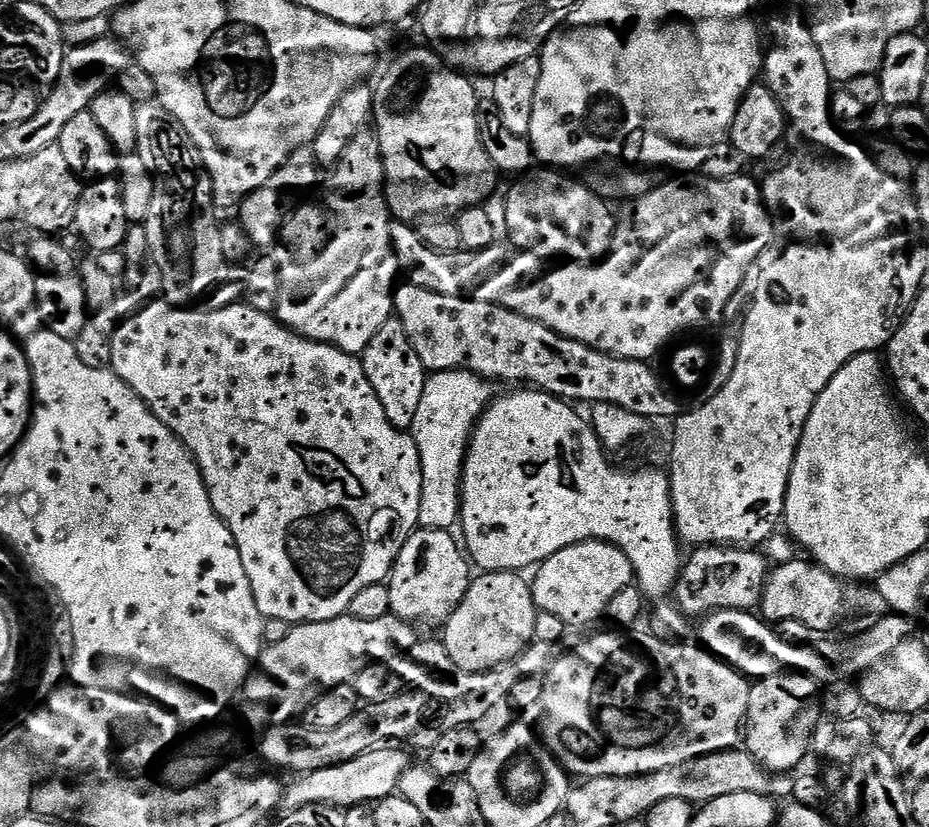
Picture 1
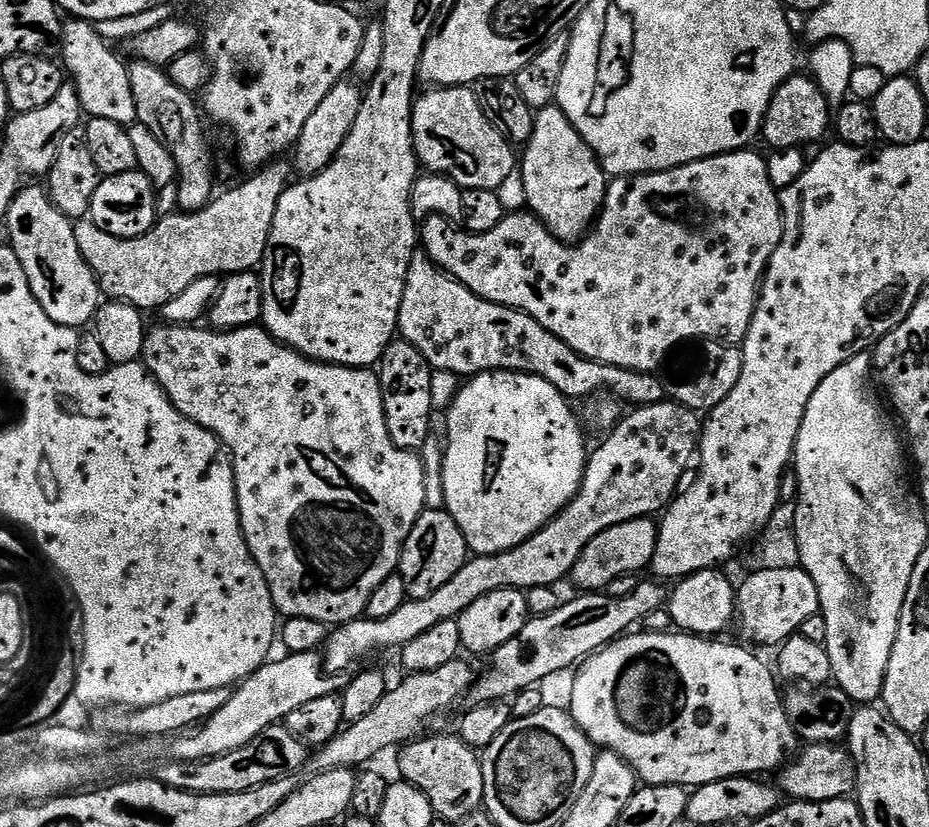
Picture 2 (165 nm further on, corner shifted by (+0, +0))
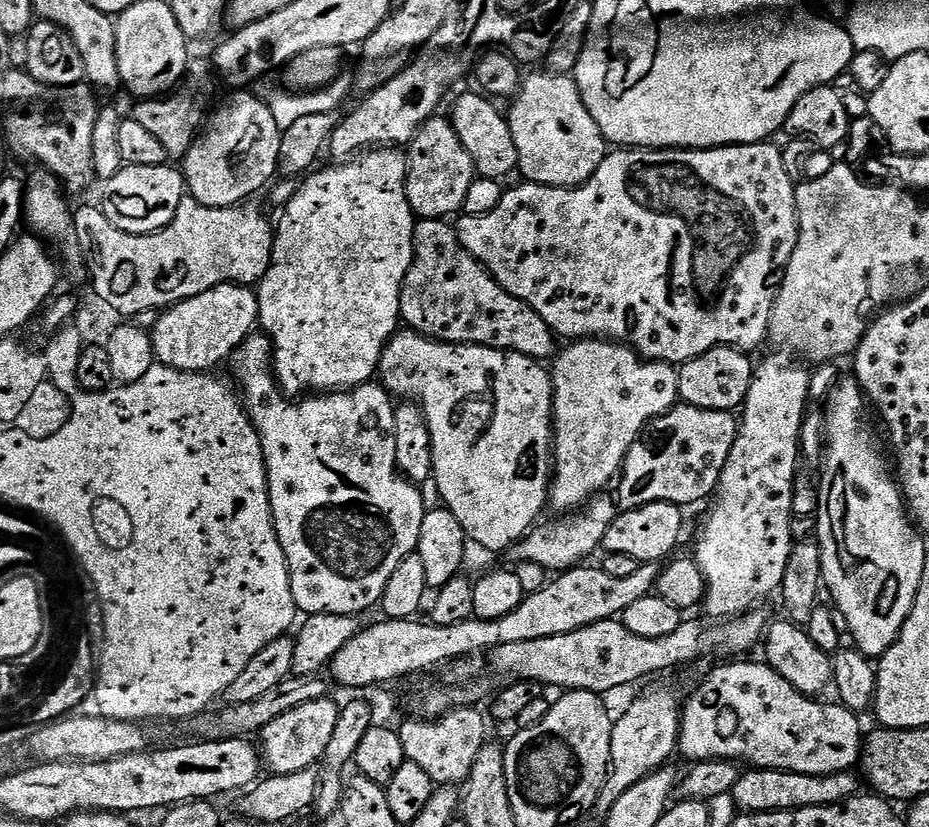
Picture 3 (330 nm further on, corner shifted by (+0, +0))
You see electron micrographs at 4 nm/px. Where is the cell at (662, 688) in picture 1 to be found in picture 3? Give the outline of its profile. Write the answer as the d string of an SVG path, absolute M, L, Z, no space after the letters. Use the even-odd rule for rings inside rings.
M724 662L721 668L716 668L696 688L696 693L689 700L685 699L682 704L682 715L680 718L680 742L678 745L679 755L684 755L688 762L699 762L701 760L726 760L739 762L753 769L774 768L778 772L801 772L802 774L814 774L815 776L832 776L835 772L846 772L855 769L862 760L862 731L860 732L861 717L851 712L839 702L833 704L819 704L816 698L809 698L792 688L786 678L782 678L767 663L740 664L744 662Z

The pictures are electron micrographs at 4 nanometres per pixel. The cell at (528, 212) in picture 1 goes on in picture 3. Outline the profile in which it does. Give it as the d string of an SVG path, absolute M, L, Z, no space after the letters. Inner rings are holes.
M551 70L536 72L525 79L520 91L507 109L506 119L514 146L518 150L518 171L529 184L551 188L578 188L602 166L610 151L598 122L590 118L590 110L582 102L575 79Z

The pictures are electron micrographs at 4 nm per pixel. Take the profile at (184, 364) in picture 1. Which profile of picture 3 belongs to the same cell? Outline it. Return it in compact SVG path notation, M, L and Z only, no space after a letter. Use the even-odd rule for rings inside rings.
M253 334L244 339L236 351L230 357L232 372L236 375L235 383L240 383L239 391L246 401L248 416L256 428L258 438L262 442L262 454L266 462L266 474L268 475L268 493L270 494L270 510L274 518L274 526L278 534L278 542L282 542L282 550L286 554L288 573L292 583L292 593L297 609L308 616L318 614L344 615L359 617L360 612L367 608L375 609L380 603L382 594L386 590L386 582L394 575L394 570L402 566L407 556L416 552L416 544L420 540L420 531L424 521L424 493L417 485L411 484L400 475L400 469L396 467L396 455L394 454L394 414L397 405L387 388L376 382L359 384L356 388L349 388L343 392L329 392L316 394L311 398L304 398L297 402L295 399L286 398L275 375L274 353L272 342L264 334Z

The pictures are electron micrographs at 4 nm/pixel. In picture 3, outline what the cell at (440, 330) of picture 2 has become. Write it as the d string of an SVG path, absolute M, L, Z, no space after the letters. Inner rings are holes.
M447 219L416 221L414 258L402 286L400 318L411 331L443 344L503 348L541 362L551 361L558 352L558 340L550 325L526 302L498 286L465 250Z

